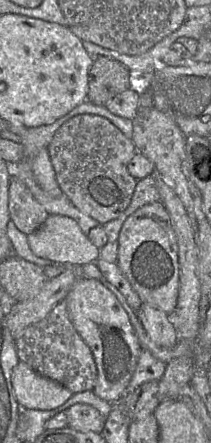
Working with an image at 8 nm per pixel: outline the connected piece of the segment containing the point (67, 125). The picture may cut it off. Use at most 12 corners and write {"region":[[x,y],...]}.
{"region":[[80,114],[48,151],[62,192],[103,225],[128,207],[136,146]]}

